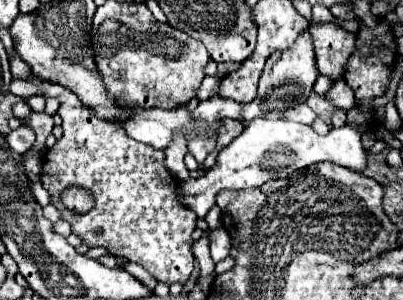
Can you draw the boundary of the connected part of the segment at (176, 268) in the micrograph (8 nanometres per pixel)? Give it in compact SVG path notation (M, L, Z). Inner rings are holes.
M42 82L42 84L46 88L44 96L56 96L60 100L58 114L62 118L62 128L64 128L64 136L44 154L42 172L40 172L40 180L44 188L50 192L50 204L58 208L62 220L70 222L72 234L80 236L86 246L90 248L100 246L100 248L106 248L112 256L120 256L130 262L136 262L144 266L158 282L186 284L186 280L192 274L192 264L194 264L192 232L196 228L196 214L192 210L186 210L180 204L176 196L178 182L170 176L170 172L164 166L164 152L128 138L126 132L118 124L96 118L78 100L78 96L74 96L74 92L66 90L64 86L50 84L50 82ZM68 186L82 186L94 194L96 206L86 216L74 214L72 210L64 208L64 204L60 202L60 192ZM98 228L102 230L102 234L96 234Z

